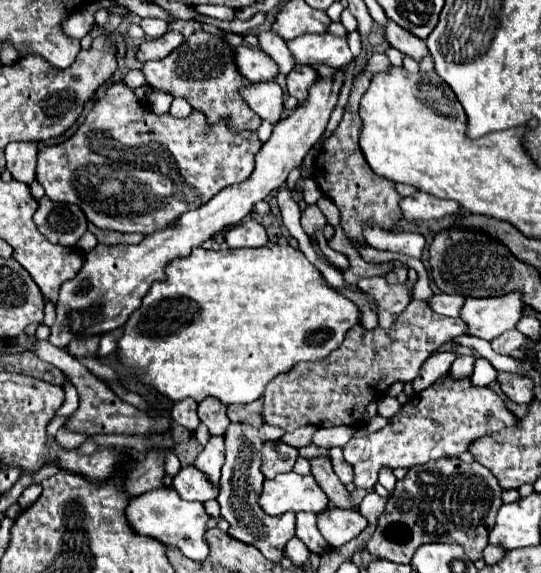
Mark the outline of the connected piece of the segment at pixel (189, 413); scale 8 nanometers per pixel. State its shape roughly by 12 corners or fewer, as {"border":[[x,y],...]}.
{"border":[[175,401],[173,421],[195,431],[199,425],[197,401]]}

